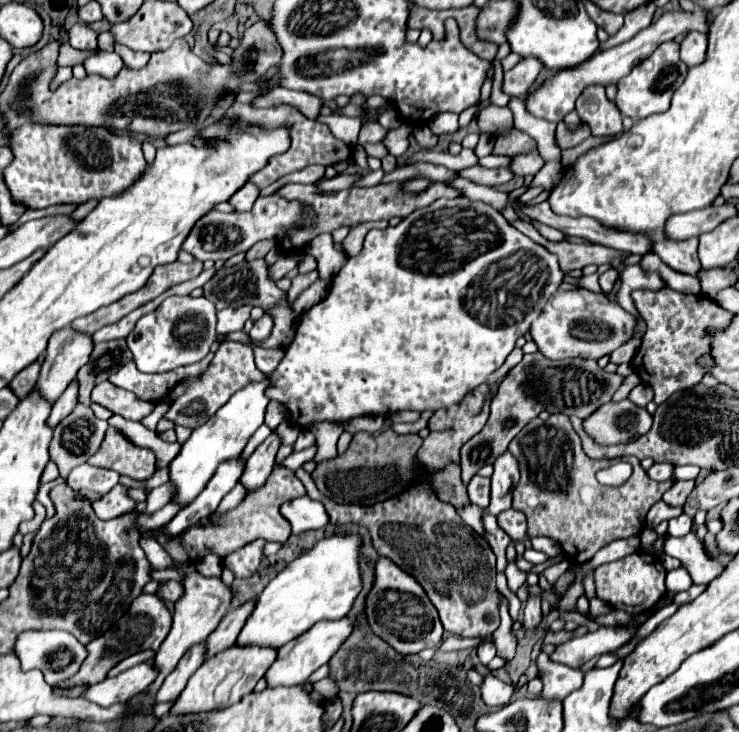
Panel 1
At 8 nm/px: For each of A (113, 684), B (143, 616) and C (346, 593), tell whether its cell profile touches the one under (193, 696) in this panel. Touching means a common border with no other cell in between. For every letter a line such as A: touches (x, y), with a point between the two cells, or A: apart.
A: apart
B: apart
C: touches (256, 645)

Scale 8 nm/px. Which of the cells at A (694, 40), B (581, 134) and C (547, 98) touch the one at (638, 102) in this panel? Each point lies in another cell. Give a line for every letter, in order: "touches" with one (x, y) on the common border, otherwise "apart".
A: touches (680, 57)
B: apart
C: touches (643, 59)

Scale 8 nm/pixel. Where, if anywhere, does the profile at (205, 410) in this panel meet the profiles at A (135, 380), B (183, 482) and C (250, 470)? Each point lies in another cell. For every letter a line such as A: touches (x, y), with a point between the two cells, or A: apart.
A: touches (203, 371)
B: touches (228, 400)
C: apart

